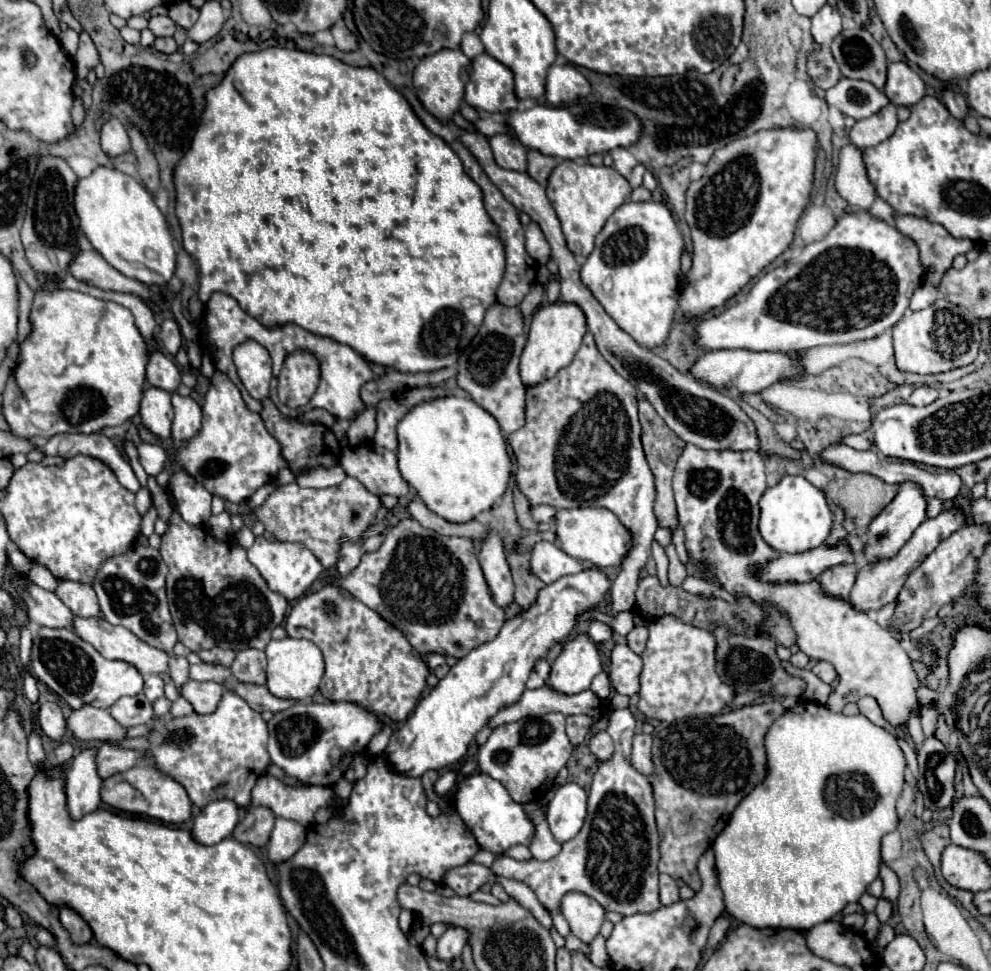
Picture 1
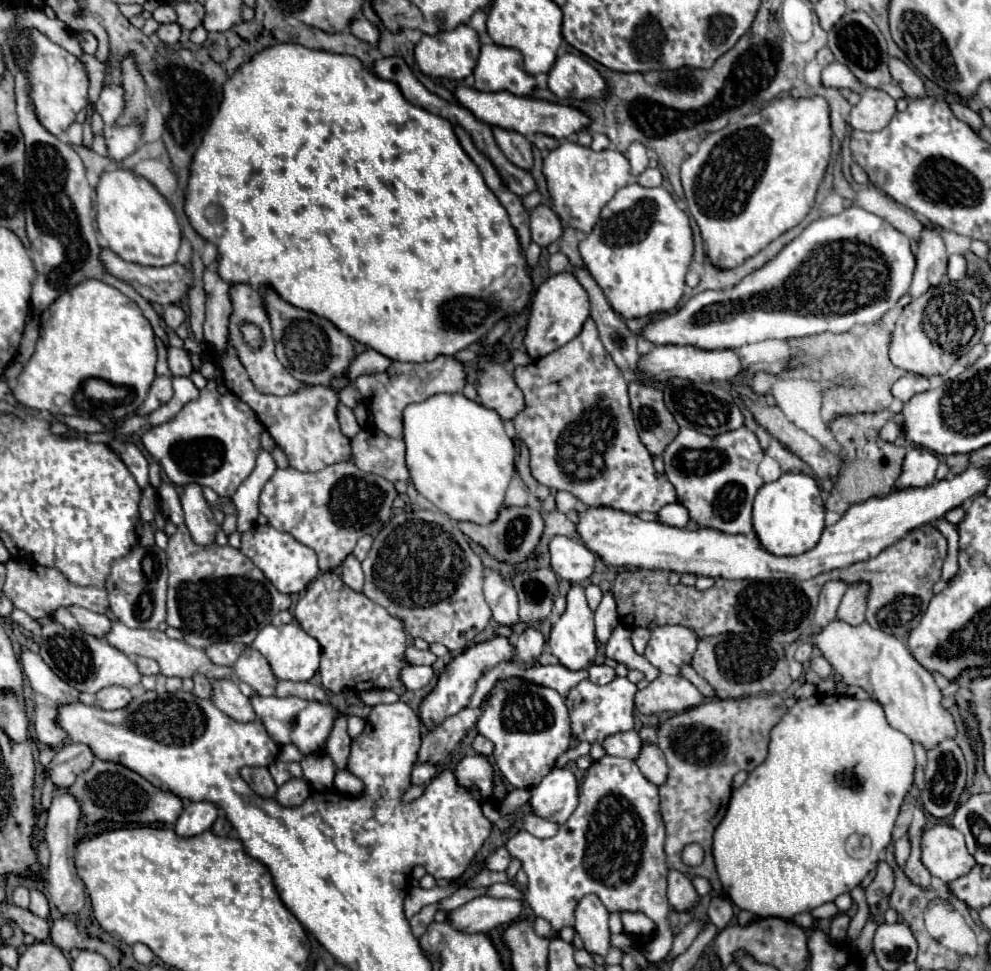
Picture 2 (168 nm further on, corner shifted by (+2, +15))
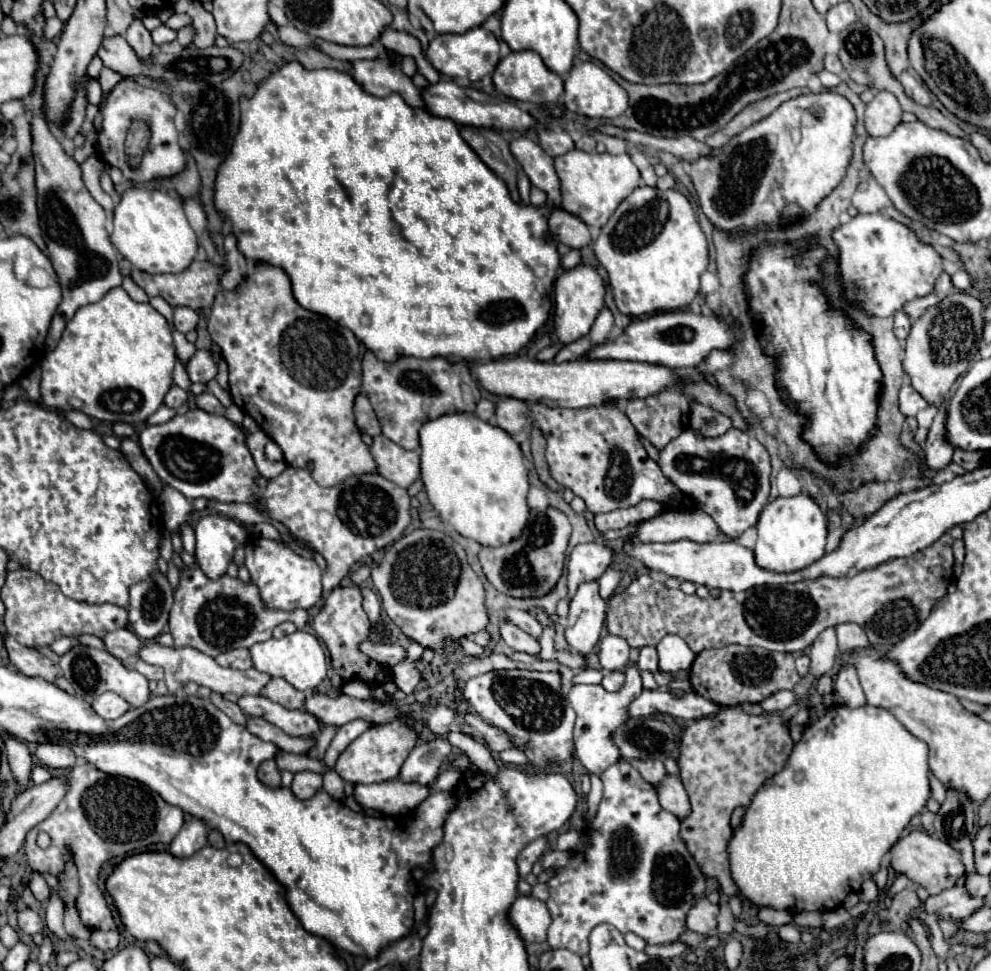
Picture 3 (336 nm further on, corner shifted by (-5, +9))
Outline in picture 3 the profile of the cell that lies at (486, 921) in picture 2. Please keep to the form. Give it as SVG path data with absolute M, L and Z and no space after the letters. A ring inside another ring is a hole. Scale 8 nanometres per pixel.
M518 897L510 907L510 921L524 941L546 941L546 931L552 923L544 901L534 897Z

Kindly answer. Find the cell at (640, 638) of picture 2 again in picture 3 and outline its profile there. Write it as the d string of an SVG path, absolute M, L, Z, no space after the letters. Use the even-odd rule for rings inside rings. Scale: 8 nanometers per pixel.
M644 647L640 649L640 659L638 659L638 667L640 671L650 671L650 673L658 673L658 655L654 647Z

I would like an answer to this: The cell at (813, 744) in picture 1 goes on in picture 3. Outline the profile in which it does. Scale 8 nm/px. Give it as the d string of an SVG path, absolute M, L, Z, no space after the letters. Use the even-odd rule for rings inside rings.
M832 705L822 719L804 729L784 771L760 787L756 805L746 809L742 825L734 829L728 853L740 895L758 909L776 907L792 915L836 909L848 893L860 891L862 881L880 867L880 859L900 839L910 819L922 813L930 799L928 775L928 745L916 739L892 713L872 705L858 709Z

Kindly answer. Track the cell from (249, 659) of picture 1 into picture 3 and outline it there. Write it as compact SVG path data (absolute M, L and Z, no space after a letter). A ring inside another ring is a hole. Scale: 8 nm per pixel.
M272 679L268 683L268 687L264 687L262 691L264 697L280 703L286 709L304 709L304 699L306 695L298 689L294 689L288 681L284 679Z

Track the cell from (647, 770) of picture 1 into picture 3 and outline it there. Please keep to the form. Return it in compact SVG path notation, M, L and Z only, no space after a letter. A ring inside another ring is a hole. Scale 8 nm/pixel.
M668 775L664 779L664 783L658 787L658 797L660 797L660 805L676 815L680 821L686 819L690 815L690 799L686 795L684 785L680 783L680 779L676 779L674 775Z

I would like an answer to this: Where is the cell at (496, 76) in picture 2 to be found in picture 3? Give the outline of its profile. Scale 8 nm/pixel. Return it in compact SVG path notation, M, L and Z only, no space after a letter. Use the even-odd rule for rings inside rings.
M518 51L518 53L510 53L508 57L504 57L498 63L492 81L494 81L494 87L502 91L506 97L514 101L524 101L524 103L536 103L536 105L556 103L564 91L562 77L550 71L536 51Z

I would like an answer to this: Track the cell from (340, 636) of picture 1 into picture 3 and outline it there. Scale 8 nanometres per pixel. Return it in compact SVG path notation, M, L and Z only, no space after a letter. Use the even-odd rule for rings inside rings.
M336 587L326 597L326 603L324 603L322 611L314 617L312 623L314 623L316 635L328 645L328 651L332 655L332 665L334 665L336 673L344 681L352 681L356 677L356 679L362 679L366 685L374 687L374 685L380 685L380 683L384 683L388 679L386 667L382 667L378 661L366 657L358 649L358 645L362 641L366 641L368 635L370 635L368 615L362 609L362 593L360 593L360 587Z

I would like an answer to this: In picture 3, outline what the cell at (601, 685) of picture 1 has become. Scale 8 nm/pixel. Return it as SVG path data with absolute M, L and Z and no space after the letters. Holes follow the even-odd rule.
M614 671L614 673L606 673L602 679L602 687L606 691L620 691L624 685L624 671Z

